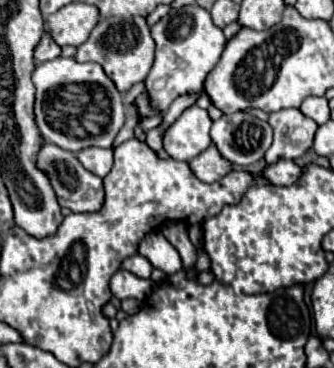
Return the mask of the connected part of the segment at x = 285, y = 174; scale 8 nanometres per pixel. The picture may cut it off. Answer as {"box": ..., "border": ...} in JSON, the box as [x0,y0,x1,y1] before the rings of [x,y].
{"box":[264,161,302,185],"border":[[[278,161],[276,165],[264,167],[264,175],[274,185],[294,185],[302,177],[302,167],[294,161]]]}

